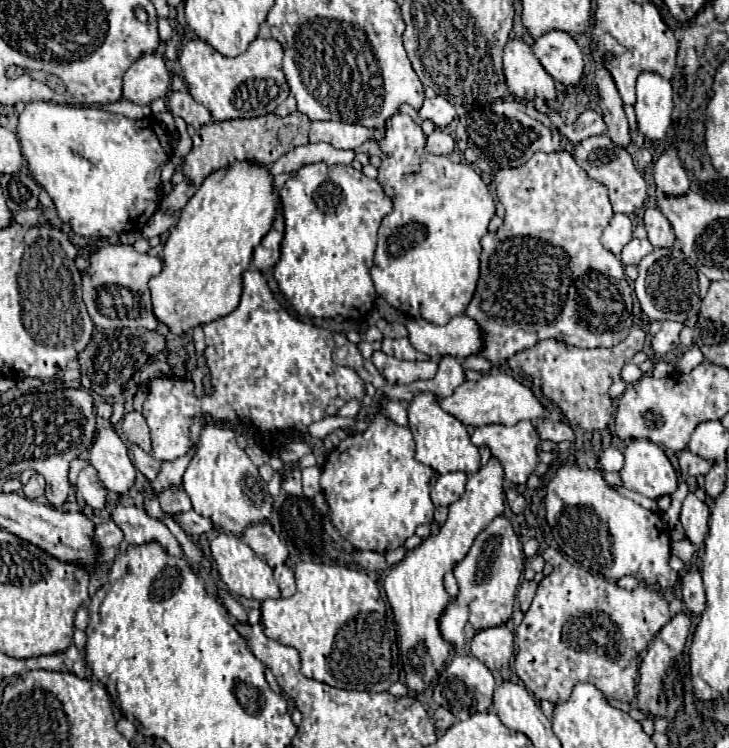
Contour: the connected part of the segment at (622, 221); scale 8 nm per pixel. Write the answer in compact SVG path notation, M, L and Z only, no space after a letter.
M615 214L609 226L603 230L603 246L615 256L619 256L623 246L631 240L631 232L633 232L631 218L625 214Z

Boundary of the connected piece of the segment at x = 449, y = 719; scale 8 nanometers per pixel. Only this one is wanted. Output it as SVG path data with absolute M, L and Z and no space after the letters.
M437 708L435 710L435 726L441 730L441 732L445 732L449 726L453 726L453 722L455 722L455 716L449 712L449 710L445 710L445 708Z

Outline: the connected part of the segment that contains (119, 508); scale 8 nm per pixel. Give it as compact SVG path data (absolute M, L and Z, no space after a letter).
M117 504L111 518L125 532L125 540L129 544L141 546L145 542L157 542L171 556L183 556L183 550L169 528L163 522L151 518L143 508L137 508L133 504Z

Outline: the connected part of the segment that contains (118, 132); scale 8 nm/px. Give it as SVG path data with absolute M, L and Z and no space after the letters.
M29 102L25 106L25 110L19 114L17 136L19 136L19 142L23 146L23 156L27 158L27 164L29 164L29 170L31 170L33 178L47 190L47 194L51 196L51 200L53 200L53 204L57 208L57 216L63 222L71 224L75 234L85 236L85 238L113 238L113 236L119 236L119 234L131 232L131 230L139 232L147 224L147 220L155 214L155 210L159 208L159 200L161 200L159 168L163 164L167 164L167 160L171 158L173 150L171 150L171 140L169 140L167 130L163 132L153 118L151 118L151 124L145 124L143 120L131 120L131 118L121 116L121 114L105 112L99 106L67 106L67 104L55 104L55 102Z

